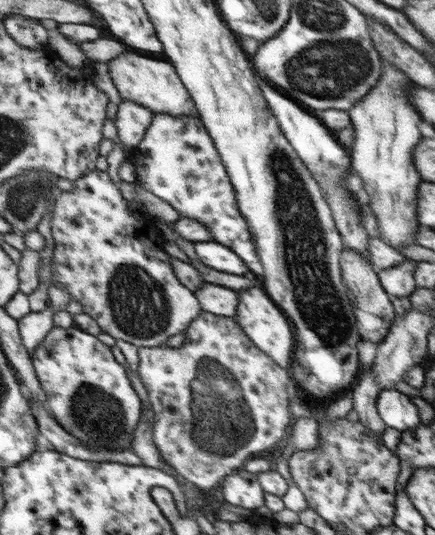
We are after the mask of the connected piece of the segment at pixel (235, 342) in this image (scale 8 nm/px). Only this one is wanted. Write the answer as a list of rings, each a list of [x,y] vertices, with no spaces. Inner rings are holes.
[[[204,310],[203,314],[192,322],[189,327],[186,339],[179,348],[158,346],[158,347],[143,347],[141,348],[141,370],[138,372],[145,384],[150,401],[155,411],[155,431],[156,443],[160,447],[164,457],[171,464],[177,472],[186,478],[191,484],[203,489],[212,489],[216,485],[220,485],[222,481],[234,473],[244,469],[247,461],[256,455],[262,453],[270,447],[276,447],[276,443],[282,443],[288,437],[288,429],[292,425],[292,411],[290,411],[290,393],[288,393],[288,369],[281,367],[271,355],[262,351],[256,345],[256,342],[247,334],[245,329],[238,323],[238,320],[232,317],[218,315]]]

